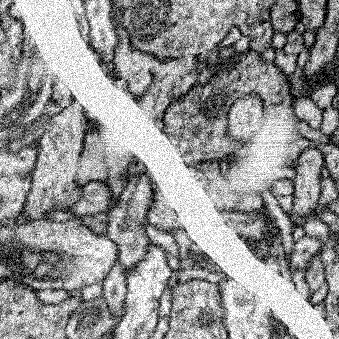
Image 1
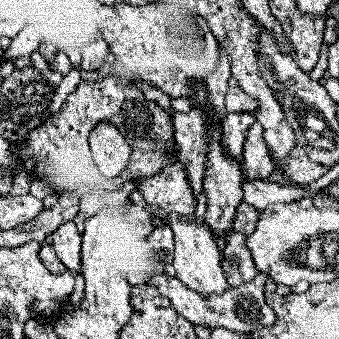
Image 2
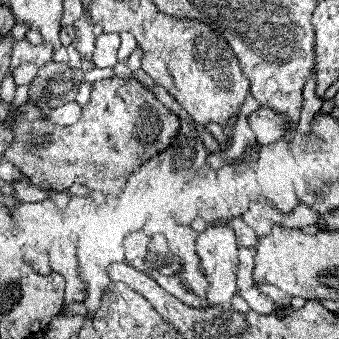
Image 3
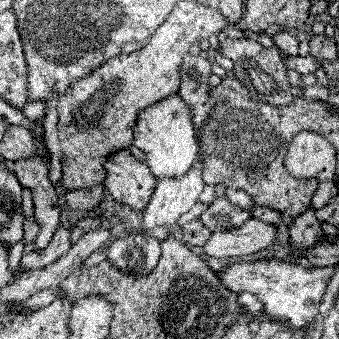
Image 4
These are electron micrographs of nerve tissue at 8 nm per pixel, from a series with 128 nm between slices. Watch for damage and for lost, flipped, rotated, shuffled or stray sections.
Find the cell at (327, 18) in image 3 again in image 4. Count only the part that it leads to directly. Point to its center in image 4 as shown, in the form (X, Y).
(2, 62)

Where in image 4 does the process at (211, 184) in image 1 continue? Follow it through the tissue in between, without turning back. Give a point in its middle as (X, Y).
(131, 183)

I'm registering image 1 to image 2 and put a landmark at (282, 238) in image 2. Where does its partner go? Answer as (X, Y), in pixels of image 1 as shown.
(54, 246)

